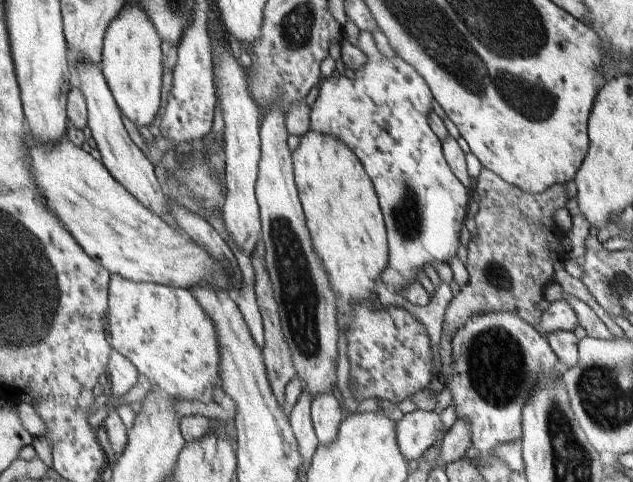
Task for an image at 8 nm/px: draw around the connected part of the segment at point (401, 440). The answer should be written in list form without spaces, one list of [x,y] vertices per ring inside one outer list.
[[[414,410],[404,414],[400,421],[396,421],[396,442],[398,448],[406,460],[418,460],[420,456],[427,452],[427,449],[434,445],[436,440],[442,440],[446,435],[444,424],[440,420],[439,411]]]

